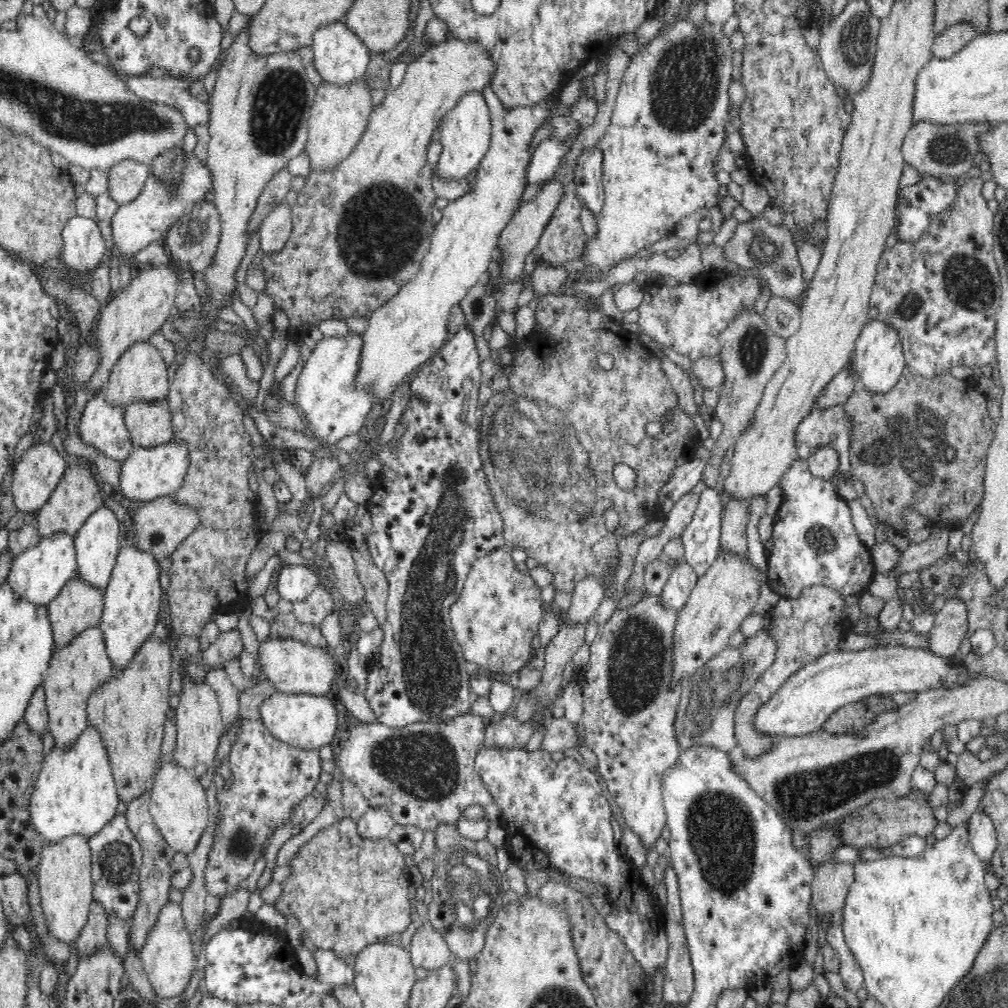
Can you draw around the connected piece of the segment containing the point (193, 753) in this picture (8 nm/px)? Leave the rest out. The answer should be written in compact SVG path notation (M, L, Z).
M182 670L182 684L184 686L180 694L180 704L175 710L177 742L172 761L190 769L199 780L203 774L208 774L216 756L220 737L223 735L221 708L217 694L207 682L202 684L190 682L190 676L186 674L186 670Z

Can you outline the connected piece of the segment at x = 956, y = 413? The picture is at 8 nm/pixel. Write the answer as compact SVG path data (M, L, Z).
M904 366L898 384L886 394L875 394L860 384L845 403L851 424L851 474L864 484L878 518L901 533L906 532L901 515L904 504L914 504L914 509L927 516L931 529L940 526L951 531L961 527L982 502L986 456L997 425L988 413L987 396L965 383L951 372L924 377Z

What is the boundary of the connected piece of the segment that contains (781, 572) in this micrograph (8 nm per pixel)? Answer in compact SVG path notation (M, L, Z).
M798 459L790 466L779 480L783 500L775 514L775 524L772 532L774 545L768 556L767 584L780 597L798 598L802 590L814 585L824 585L838 591L842 596L860 595L867 590L875 575L870 549L866 548L853 524L848 503L842 500L832 485L832 481L814 476L810 473L804 459Z

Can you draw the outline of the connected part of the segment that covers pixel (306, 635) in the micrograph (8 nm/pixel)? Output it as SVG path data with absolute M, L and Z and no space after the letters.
M292 612L276 615L274 622L270 624L270 637L297 639L315 647L328 647L320 626L302 623Z

